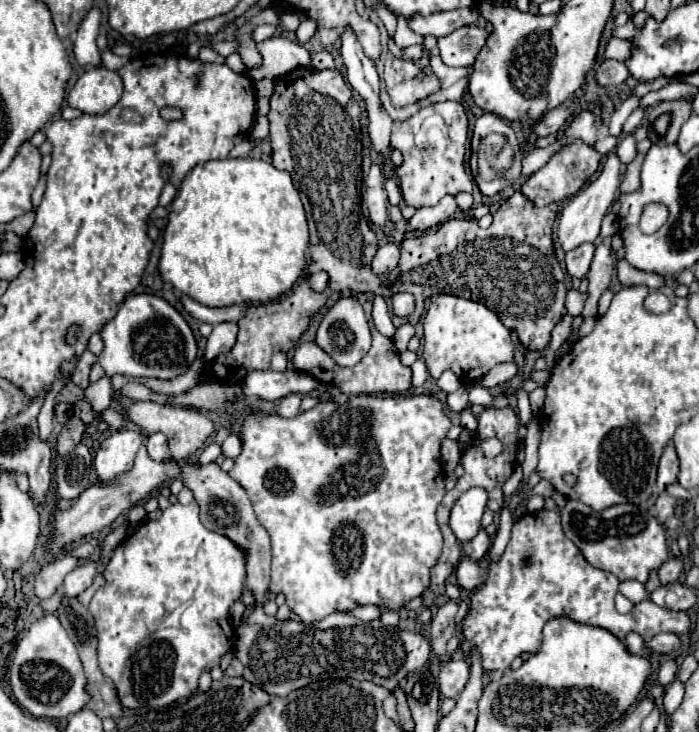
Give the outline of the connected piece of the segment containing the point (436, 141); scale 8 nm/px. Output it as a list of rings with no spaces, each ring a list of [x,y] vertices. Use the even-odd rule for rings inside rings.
[[[445,101],[433,103],[407,121],[403,121],[391,135],[391,147],[403,151],[403,165],[397,169],[401,179],[401,193],[411,207],[437,205],[443,195],[457,195],[461,191],[471,193],[473,183],[465,173],[465,139],[467,139],[467,115],[461,103]]]

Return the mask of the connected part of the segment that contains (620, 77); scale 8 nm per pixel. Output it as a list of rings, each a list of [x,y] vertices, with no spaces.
[[[607,59],[603,61],[597,71],[595,71],[595,81],[601,85],[601,87],[609,87],[609,85],[621,85],[625,83],[629,77],[629,71],[627,67],[621,63],[621,61],[615,61],[615,59]]]

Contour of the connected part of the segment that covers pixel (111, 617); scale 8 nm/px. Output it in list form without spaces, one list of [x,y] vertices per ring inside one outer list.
[[[191,501],[189,505],[181,505],[181,503],[173,503],[169,505],[163,515],[157,521],[141,521],[125,539],[123,543],[113,551],[105,571],[105,585],[99,587],[89,603],[89,611],[95,619],[95,629],[97,629],[97,639],[99,639],[99,669],[103,671],[105,677],[109,677],[115,687],[117,687],[117,695],[119,695],[119,703],[123,707],[131,707],[131,709],[139,709],[139,707],[153,707],[153,709],[161,709],[167,707],[179,699],[187,699],[189,695],[193,695],[197,691],[197,681],[199,675],[203,671],[211,671],[213,667],[219,665],[219,659],[233,649],[233,641],[235,641],[235,631],[229,629],[229,607],[233,605],[233,601],[237,601],[241,597],[243,591],[243,583],[245,583],[245,553],[237,551],[237,547],[233,547],[233,543],[229,543],[229,539],[225,539],[223,535],[217,535],[209,529],[203,527],[203,523],[199,521],[199,505],[195,501]]]

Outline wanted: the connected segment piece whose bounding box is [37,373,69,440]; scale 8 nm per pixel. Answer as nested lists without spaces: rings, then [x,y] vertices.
[[[63,373],[63,375],[53,383],[51,391],[45,398],[43,407],[41,408],[37,418],[39,437],[41,440],[46,440],[50,437],[53,431],[55,398],[59,391],[65,387],[65,379],[67,379],[67,377],[69,377],[69,375],[67,375],[67,373]]]

